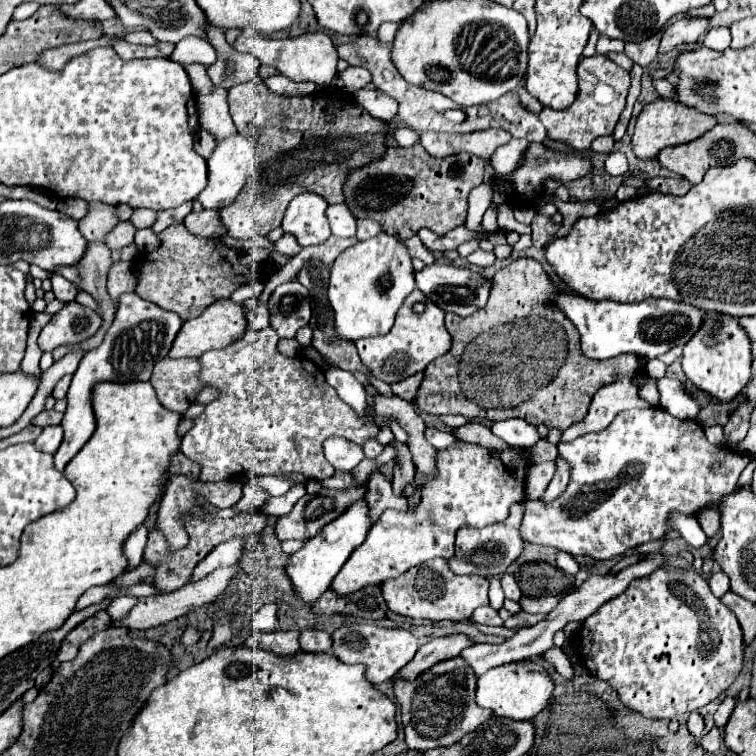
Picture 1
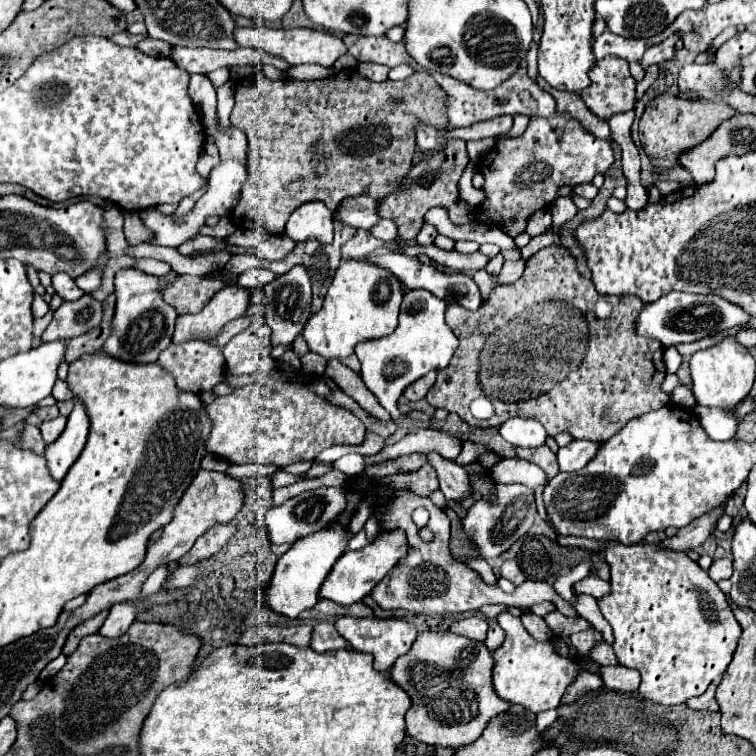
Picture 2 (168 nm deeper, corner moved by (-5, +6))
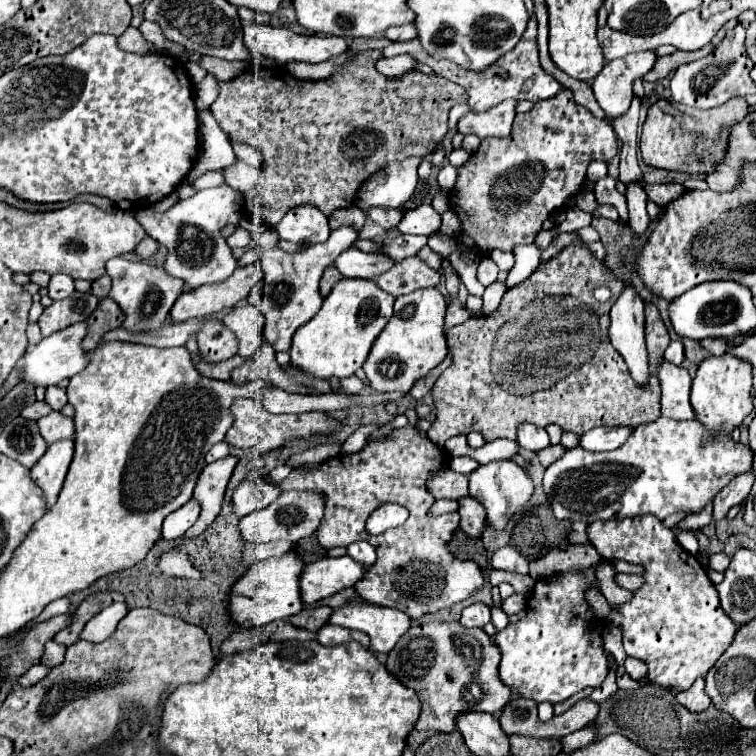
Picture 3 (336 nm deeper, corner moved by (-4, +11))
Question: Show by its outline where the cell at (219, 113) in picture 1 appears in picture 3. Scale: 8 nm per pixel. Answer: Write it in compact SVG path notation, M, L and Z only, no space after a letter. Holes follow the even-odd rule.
M236 159L234 165L222 169L222 175L226 183L234 185L234 189L240 189L240 193L246 193L246 189L250 189L258 181L258 171L242 159Z

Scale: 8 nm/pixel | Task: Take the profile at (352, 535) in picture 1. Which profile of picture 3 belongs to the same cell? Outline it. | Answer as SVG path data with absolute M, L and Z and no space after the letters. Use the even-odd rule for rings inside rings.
M288 551L282 557L272 557L252 565L244 577L240 577L230 595L230 613L242 627L260 627L276 619L286 619L304 609L300 575L306 565L306 555L300 551Z

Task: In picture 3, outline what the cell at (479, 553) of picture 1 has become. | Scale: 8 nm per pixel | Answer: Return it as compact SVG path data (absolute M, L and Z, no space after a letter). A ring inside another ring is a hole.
M494 461L480 465L474 473L470 473L470 497L480 501L486 509L486 527L492 531L504 531L510 517L514 517L530 501L532 491L532 479L514 461Z

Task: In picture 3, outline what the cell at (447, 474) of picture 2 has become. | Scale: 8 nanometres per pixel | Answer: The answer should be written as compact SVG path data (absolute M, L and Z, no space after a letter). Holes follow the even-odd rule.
M460 497L458 499L458 515L460 515L460 527L468 537L480 537L484 531L486 511L482 505L472 497Z

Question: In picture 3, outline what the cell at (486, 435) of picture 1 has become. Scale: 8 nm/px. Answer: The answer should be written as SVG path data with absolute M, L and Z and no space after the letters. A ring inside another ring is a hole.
M548 445L548 447L544 447L542 451L538 451L536 457L538 457L538 461L540 461L542 467L550 467L554 461L560 459L560 455L562 455L564 451L566 451L566 449L564 449L562 445Z

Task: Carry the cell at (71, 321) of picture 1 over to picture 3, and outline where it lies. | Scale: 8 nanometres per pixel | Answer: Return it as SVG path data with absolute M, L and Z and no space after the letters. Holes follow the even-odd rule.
M74 291L70 297L62 301L54 301L50 307L44 309L44 313L38 319L42 335L46 337L48 333L86 321L96 309L96 305L98 305L98 297L94 297L92 293L80 293L80 291Z

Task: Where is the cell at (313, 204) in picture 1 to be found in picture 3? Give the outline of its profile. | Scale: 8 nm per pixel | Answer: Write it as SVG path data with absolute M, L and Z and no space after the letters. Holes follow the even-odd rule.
M302 205L290 209L286 217L276 225L276 231L280 239L308 245L322 243L330 235L328 217L314 205Z

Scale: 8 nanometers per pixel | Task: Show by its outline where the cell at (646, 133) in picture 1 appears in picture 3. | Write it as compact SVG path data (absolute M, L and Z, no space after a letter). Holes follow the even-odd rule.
M658 99L648 107L648 117L642 127L640 153L646 165L682 173L708 173L716 161L724 157L730 127L748 113L744 99L730 99L714 109L698 111L686 105L678 105L672 99Z

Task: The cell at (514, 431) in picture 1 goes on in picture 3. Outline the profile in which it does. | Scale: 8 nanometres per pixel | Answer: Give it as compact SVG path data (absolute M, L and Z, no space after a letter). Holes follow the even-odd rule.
M520 423L518 431L516 431L516 441L518 441L520 447L536 449L536 451L550 445L548 433L542 427L534 425L534 423Z

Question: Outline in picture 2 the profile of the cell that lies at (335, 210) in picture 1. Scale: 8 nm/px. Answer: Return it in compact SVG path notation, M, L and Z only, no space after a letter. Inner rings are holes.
M371 196L347 198L339 204L335 218L343 220L345 224L349 224L353 228L371 230L371 226L375 226L381 218L379 216L379 200L371 198Z

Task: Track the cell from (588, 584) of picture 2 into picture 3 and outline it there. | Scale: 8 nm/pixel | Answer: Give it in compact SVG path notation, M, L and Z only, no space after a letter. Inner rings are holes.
M616 573L616 575L614 575L614 581L616 581L622 589L628 589L628 591L638 589L638 585L642 583L640 575L626 575L626 573Z

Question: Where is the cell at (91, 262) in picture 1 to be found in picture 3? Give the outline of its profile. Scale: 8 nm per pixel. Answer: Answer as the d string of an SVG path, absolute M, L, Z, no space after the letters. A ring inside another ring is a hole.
M104 297L100 299L98 309L92 313L92 317L86 321L88 323L88 333L82 341L82 349L94 349L94 345L98 345L98 341L104 337L104 333L118 329L124 321L124 313L122 309L116 305L114 299Z

